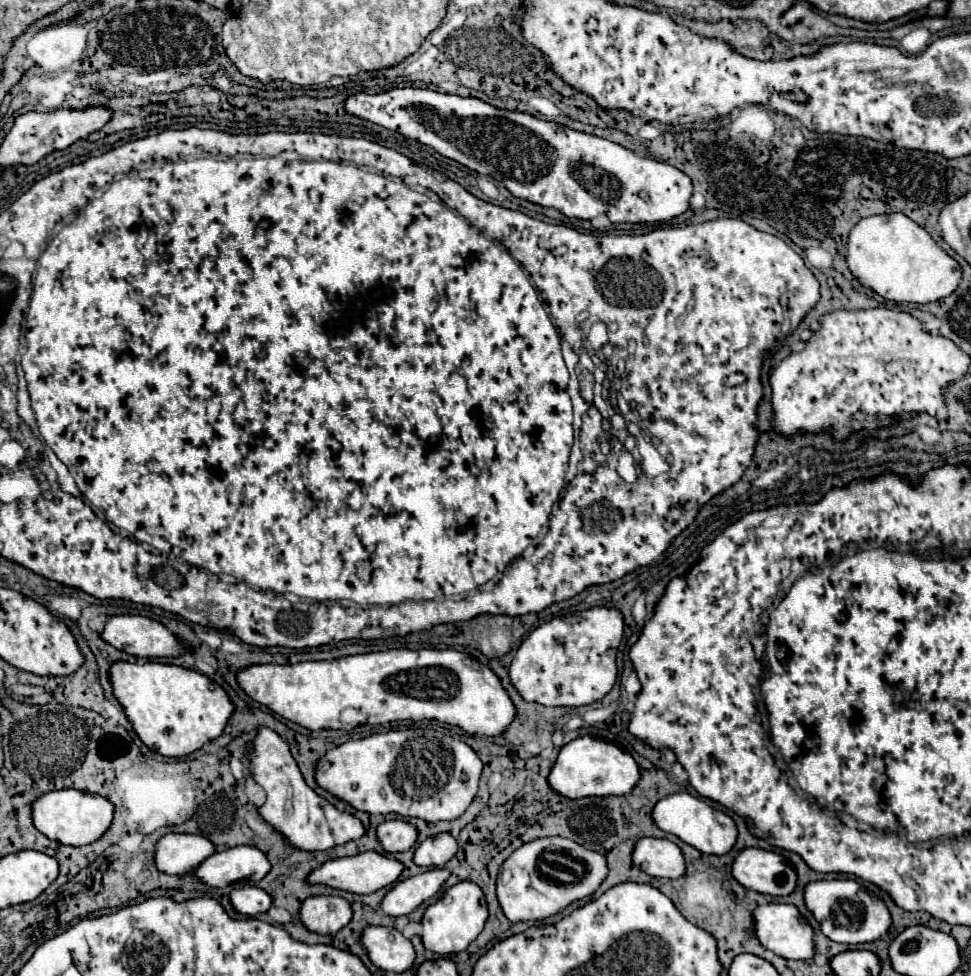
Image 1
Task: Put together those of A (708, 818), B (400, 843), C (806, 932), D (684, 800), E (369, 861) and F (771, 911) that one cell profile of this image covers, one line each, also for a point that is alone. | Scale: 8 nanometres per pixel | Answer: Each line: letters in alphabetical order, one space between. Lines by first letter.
A D
B
C F
E

